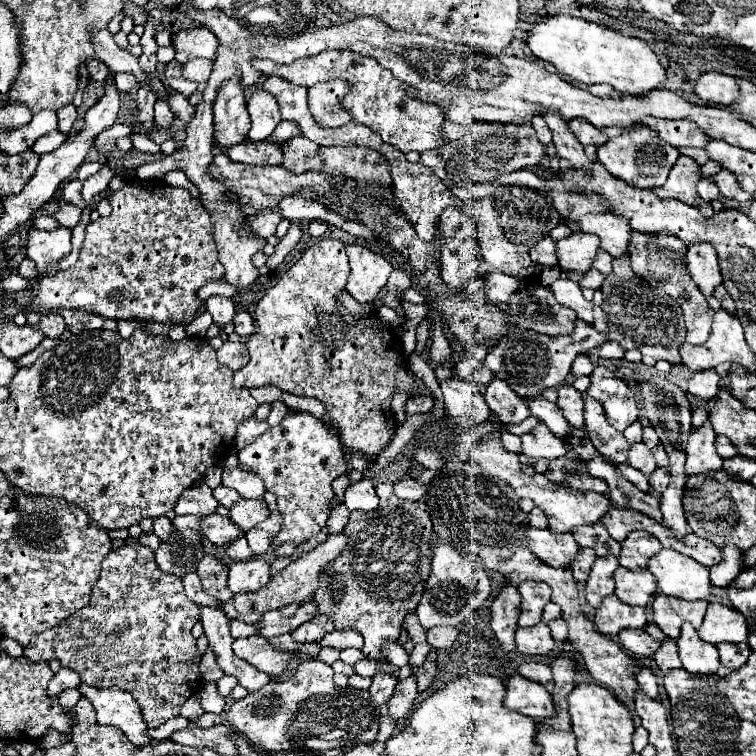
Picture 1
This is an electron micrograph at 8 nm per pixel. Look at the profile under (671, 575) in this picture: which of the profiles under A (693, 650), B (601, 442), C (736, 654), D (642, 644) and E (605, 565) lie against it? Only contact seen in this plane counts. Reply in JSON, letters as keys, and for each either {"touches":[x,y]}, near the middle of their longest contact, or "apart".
{"A":"apart","B":"apart","C":"apart","D":"apart","E":"apart"}

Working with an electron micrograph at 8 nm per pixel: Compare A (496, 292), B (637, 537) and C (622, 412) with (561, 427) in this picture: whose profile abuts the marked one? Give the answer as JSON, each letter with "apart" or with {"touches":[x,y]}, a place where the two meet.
{"A":"apart","B":"apart","C":"apart"}

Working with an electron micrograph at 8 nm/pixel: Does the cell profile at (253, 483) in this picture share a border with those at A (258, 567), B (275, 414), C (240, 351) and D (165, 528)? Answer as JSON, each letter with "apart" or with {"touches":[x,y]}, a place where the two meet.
{"A":"apart","B":"apart","C":"apart","D":"apart"}

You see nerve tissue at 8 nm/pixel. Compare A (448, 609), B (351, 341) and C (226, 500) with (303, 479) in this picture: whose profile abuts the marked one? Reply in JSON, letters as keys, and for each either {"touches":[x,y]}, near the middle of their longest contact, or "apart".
{"A":"apart","B":{"touches":[339,439]},"C":"apart"}

